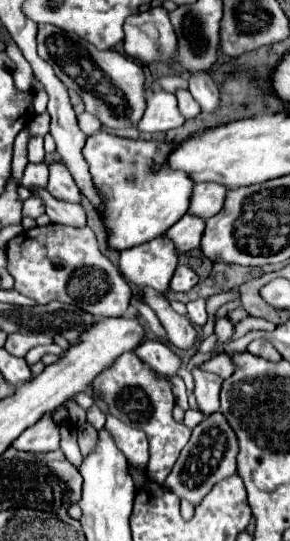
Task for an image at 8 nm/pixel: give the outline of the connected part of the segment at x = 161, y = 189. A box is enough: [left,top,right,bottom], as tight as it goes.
[83,131,195,251]

